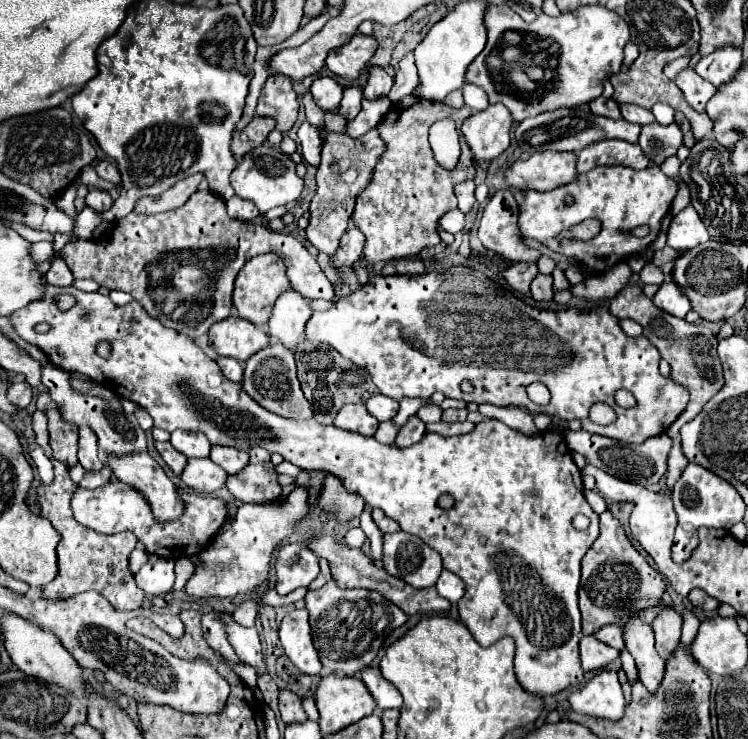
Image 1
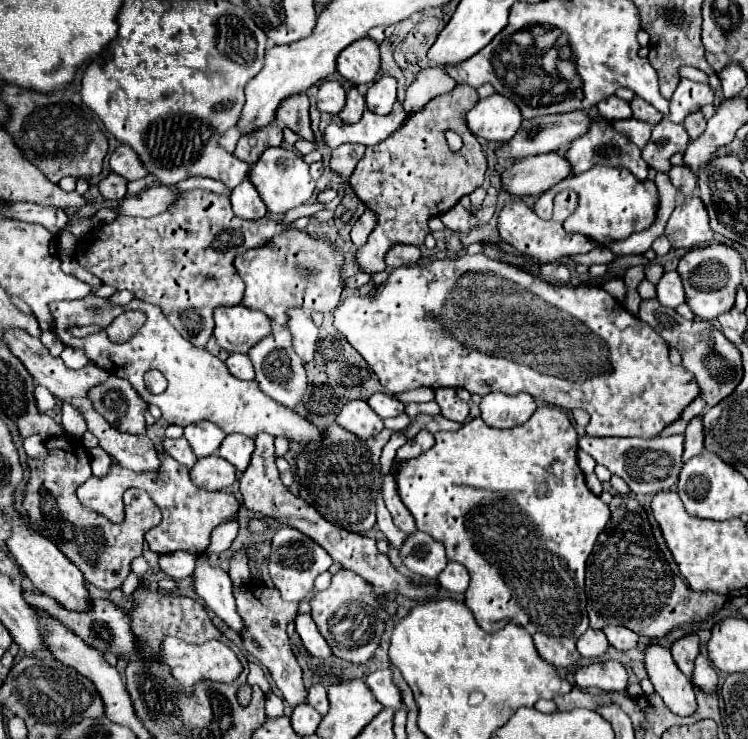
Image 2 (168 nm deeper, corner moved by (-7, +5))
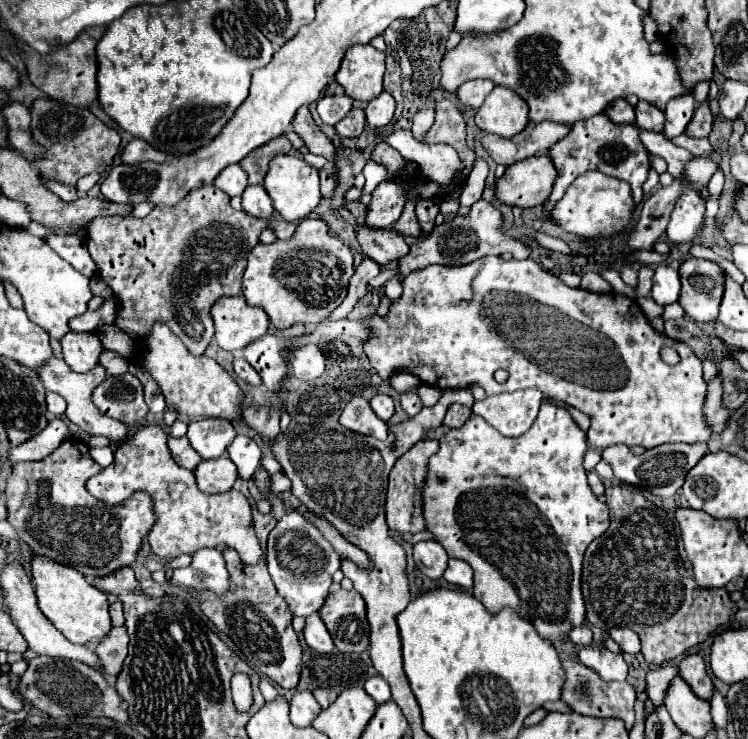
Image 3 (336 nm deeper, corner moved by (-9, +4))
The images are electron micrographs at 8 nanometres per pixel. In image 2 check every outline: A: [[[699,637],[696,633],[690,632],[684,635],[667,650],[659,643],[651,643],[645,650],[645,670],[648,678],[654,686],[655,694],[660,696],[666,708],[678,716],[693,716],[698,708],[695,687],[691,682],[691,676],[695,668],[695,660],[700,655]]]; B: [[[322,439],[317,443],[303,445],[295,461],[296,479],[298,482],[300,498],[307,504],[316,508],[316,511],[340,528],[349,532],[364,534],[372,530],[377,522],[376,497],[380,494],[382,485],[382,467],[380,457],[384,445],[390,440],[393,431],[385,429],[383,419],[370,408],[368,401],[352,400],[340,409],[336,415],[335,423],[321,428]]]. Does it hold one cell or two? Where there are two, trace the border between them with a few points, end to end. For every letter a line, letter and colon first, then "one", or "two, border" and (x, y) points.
A: two, border (671, 650), (671, 657), (675, 665), (690, 677)
B: two, border (335, 423), (363, 438), (375, 435), (384, 429)

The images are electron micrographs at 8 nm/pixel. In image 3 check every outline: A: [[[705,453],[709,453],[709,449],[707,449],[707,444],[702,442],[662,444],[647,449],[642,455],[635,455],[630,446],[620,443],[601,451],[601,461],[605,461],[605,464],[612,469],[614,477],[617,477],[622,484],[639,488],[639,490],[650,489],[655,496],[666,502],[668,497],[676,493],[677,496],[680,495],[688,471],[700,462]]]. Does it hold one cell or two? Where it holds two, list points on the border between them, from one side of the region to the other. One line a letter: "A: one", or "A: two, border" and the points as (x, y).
A: one

